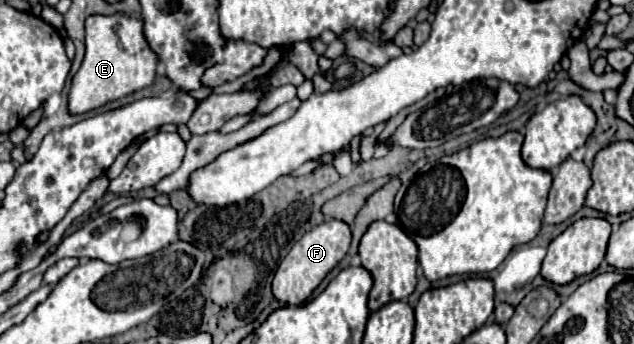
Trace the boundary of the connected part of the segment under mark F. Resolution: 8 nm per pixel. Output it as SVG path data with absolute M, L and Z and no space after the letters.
M329 219L329 221L323 221L321 225L313 227L311 231L307 231L293 245L293 249L287 253L287 257L281 261L281 265L273 277L273 283L271 283L273 297L285 305L305 303L311 297L311 293L315 291L315 287L323 281L323 277L345 257L349 245L351 245L351 229L345 221Z

